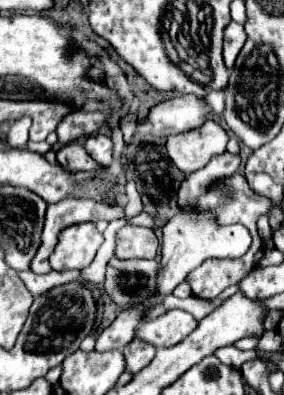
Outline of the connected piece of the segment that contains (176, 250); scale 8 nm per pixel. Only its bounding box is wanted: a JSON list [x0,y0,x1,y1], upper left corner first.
[157,210,251,300]

